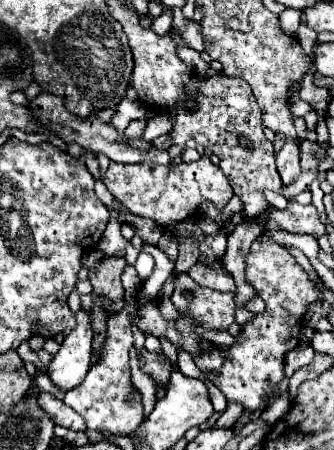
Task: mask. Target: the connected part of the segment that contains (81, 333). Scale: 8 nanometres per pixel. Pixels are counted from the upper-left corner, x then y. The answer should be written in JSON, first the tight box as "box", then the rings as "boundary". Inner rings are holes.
{"box":[48,311,92,391],"boundary":[[[78,311],[74,315],[76,329],[72,329],[56,355],[52,355],[52,361],[48,365],[48,377],[60,391],[76,389],[88,369],[90,369],[90,357],[92,357],[92,325],[90,315],[84,311]]]}

